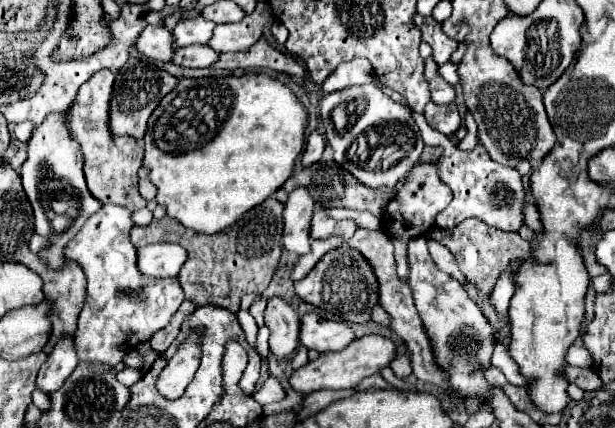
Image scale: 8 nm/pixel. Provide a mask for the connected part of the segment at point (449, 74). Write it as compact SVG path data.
M451 61L439 67L439 75L441 75L449 85L457 85L457 83L459 83L459 77L457 77L457 65L451 63Z

